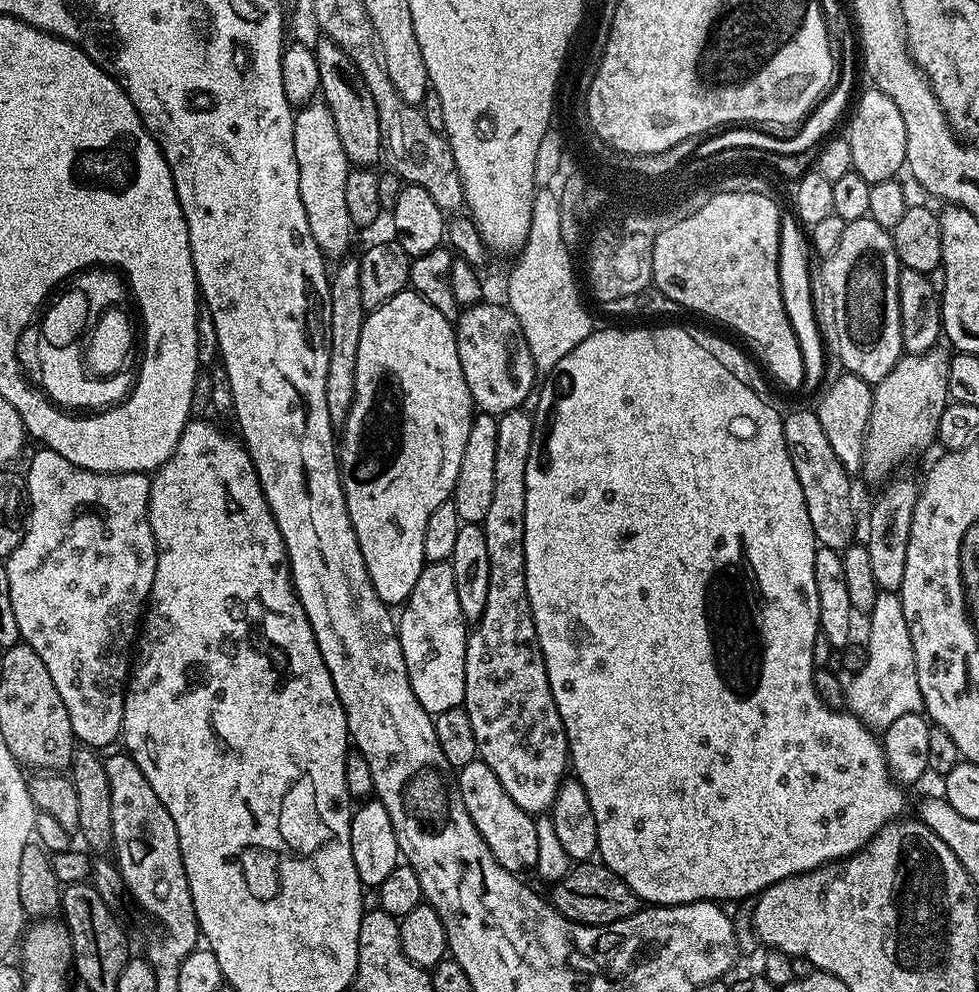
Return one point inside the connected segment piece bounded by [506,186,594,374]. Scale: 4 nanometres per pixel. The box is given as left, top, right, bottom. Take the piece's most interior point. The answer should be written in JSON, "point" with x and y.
{"point":[542,294]}

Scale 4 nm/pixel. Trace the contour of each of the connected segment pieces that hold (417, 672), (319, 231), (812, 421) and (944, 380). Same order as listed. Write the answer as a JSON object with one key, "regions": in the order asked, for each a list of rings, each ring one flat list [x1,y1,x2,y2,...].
{"regions":[[[425,563,422,574,418,574,418,582,414,582,414,590,410,590,410,598,404,601,399,612,398,635,402,654,406,658,406,670,410,678,410,690,414,690,414,698,418,698,422,710,426,710,433,717,442,714,442,710,461,707,466,690,466,646,470,628,462,614,462,606,458,606,458,586,454,586,454,570,451,563]],[[323,102,305,104,293,115,292,121,294,158,298,162,298,190,302,194,302,206,306,206,310,234,314,234,314,242,318,242,324,257,347,257,354,233,350,210,346,210,346,178,350,165,346,150,342,150,342,141,338,139,338,126,334,126,334,118,328,105]],[[811,407,800,408,783,417,782,431,786,438,786,446,790,454,790,462,794,462,794,474,798,474,798,482,802,482,802,494,806,498,806,510,810,514,810,522,814,526,817,541,825,548,843,550,853,543,856,532,856,512,852,509,852,484,850,474,838,462,838,454,834,454,826,434,822,430,822,422,818,422,815,411]],[[943,347,931,348,929,352,923,352,917,356,901,355,900,360,874,385,872,389,872,409,870,410,870,422,868,431,864,434,864,462,862,476,865,476,872,484,880,484,895,468,903,466,907,460,915,458,919,452,924,452,928,447,937,443,936,431,939,428,939,419,942,412,950,403,948,395,948,361,949,353,943,352]]]}

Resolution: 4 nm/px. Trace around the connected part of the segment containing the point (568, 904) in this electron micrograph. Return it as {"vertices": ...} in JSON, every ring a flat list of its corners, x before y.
{"vertices":[[576,862,568,873,551,885,550,903,566,918,579,924,613,924,640,911,642,901,603,862]]}

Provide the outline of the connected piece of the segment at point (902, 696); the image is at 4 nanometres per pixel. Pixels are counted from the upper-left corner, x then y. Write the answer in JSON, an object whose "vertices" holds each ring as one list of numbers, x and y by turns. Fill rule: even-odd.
{"vertices":[[877,591,874,610,867,613,866,620,866,666,847,681,846,708,869,729,883,730,890,726,890,722,902,718,902,714,923,713,924,699,922,690,918,690,914,642,910,642,910,626,906,626,906,614,902,611,899,595,894,592]]}

